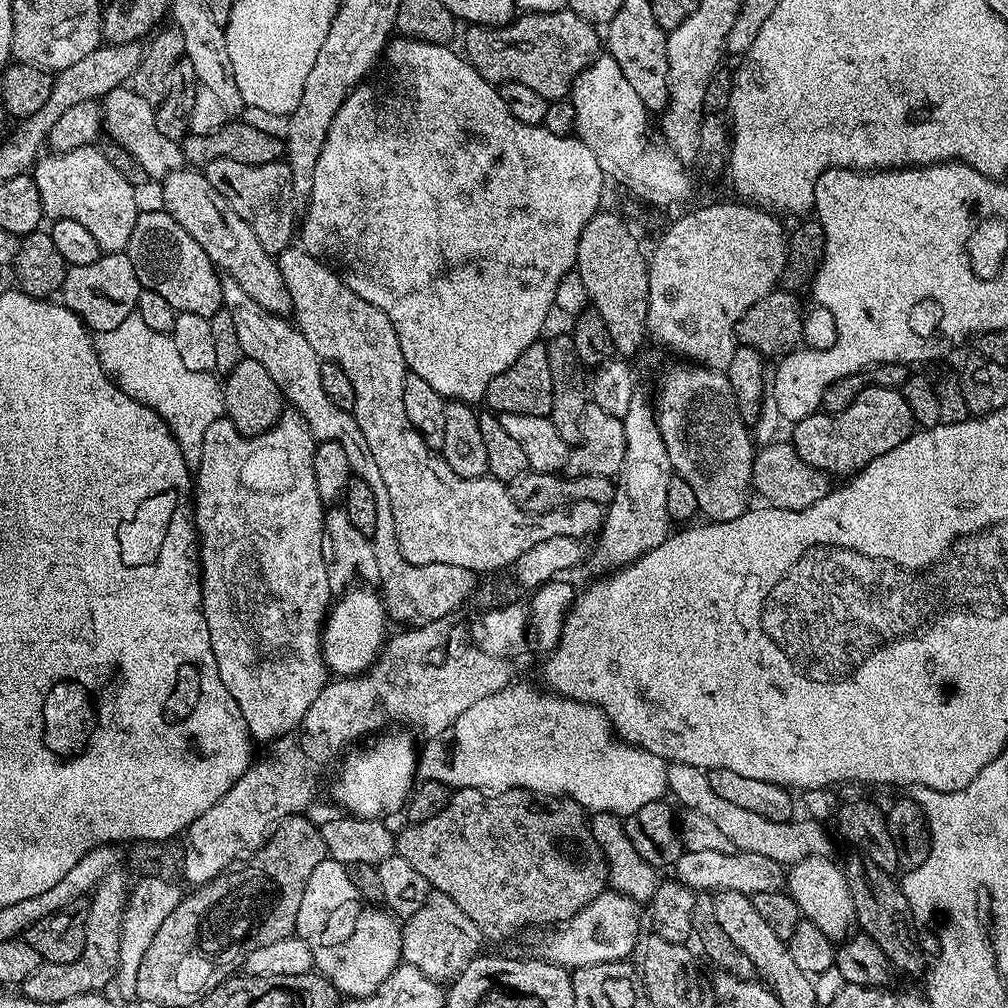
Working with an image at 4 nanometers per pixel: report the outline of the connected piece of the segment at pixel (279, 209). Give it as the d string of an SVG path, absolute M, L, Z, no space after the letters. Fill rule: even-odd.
M218 158L203 165L202 171L206 182L210 182L214 190L218 190L218 194L222 194L222 198L234 206L234 214L247 222L254 234L258 234L262 250L277 257L293 247L294 233L298 228L298 204L292 194L292 175L287 162L275 160L262 166L246 166L246 162Z

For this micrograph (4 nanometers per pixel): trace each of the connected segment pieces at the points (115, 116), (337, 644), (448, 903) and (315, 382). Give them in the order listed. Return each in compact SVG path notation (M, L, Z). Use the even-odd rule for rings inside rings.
M121 86L110 90L102 101L102 124L112 135L112 140L116 143L117 149L131 154L146 170L146 174L153 181L163 181L177 168L185 167L186 161L181 145L177 141L166 138L166 134L158 130L156 121L156 109L146 98L138 98L138 94L130 86Z
M368 586L360 587L362 588L353 587L345 591L331 605L320 638L320 649L324 651L324 661L340 678L358 676L361 672L368 671L376 661L376 657L380 655L386 639L386 631L384 632L386 609L381 593L371 592L372 588Z
M437 891L428 895L418 914L403 921L400 930L400 955L403 963L422 970L422 974L437 982L455 980L460 971L481 951L480 943L482 937L478 926L470 922L458 902Z
M224 276L220 281L224 295L224 308L234 318L234 330L238 330L238 342L242 346L244 356L254 362L262 362L270 378L278 382L280 393L285 401L302 417L310 426L313 436L317 441L329 440L338 442L342 450L346 450L346 458L350 461L352 475L360 476L374 490L374 498L378 501L387 501L386 482L382 482L382 473L378 471L378 462L374 462L374 454L370 454L370 446L366 446L366 437L362 434L362 426L358 426L352 412L342 410L326 398L326 390L322 390L322 374L320 373L321 359L306 342L306 338L285 317L270 314L270 310L262 310L234 278Z

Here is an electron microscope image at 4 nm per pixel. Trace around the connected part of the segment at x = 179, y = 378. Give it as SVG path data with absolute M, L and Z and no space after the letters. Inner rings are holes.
M135 314L126 318L122 326L99 333L94 343L98 358L116 387L130 394L130 398L153 408L167 422L188 467L195 470L202 458L202 438L206 438L210 422L224 416L221 381L212 372L189 370L182 363L171 335L146 326L146 322Z

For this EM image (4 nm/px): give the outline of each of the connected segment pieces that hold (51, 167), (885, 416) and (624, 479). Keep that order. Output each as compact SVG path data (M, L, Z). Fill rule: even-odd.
M89 146L69 152L41 155L34 165L34 179L38 186L38 194L42 194L42 210L49 221L71 218L86 230L90 230L101 253L122 252L128 247L130 234L134 234L134 222L138 215L137 189L130 182L126 182L123 174L112 165L111 159L107 155L103 156L98 149L99 147Z
M864 388L850 406L841 412L817 410L795 421L796 428L790 442L796 447L798 458L833 477L848 478L861 472L874 458L894 450L917 427L914 414L903 391L895 388ZM836 475L836 476L835 476Z
M636 394L630 402L630 408L624 418L626 430L626 458L622 458L620 473L614 478L616 489L614 498L606 505L604 527L598 533L600 545L587 553L582 568L589 572L589 577L599 578L616 572L633 564L642 554L654 550L654 546L662 546L662 542L670 535L670 521L666 510L666 494L670 486L670 478L674 469L670 462L670 454L666 454L666 442L660 437L660 427L656 425L656 414L653 405L642 394Z

